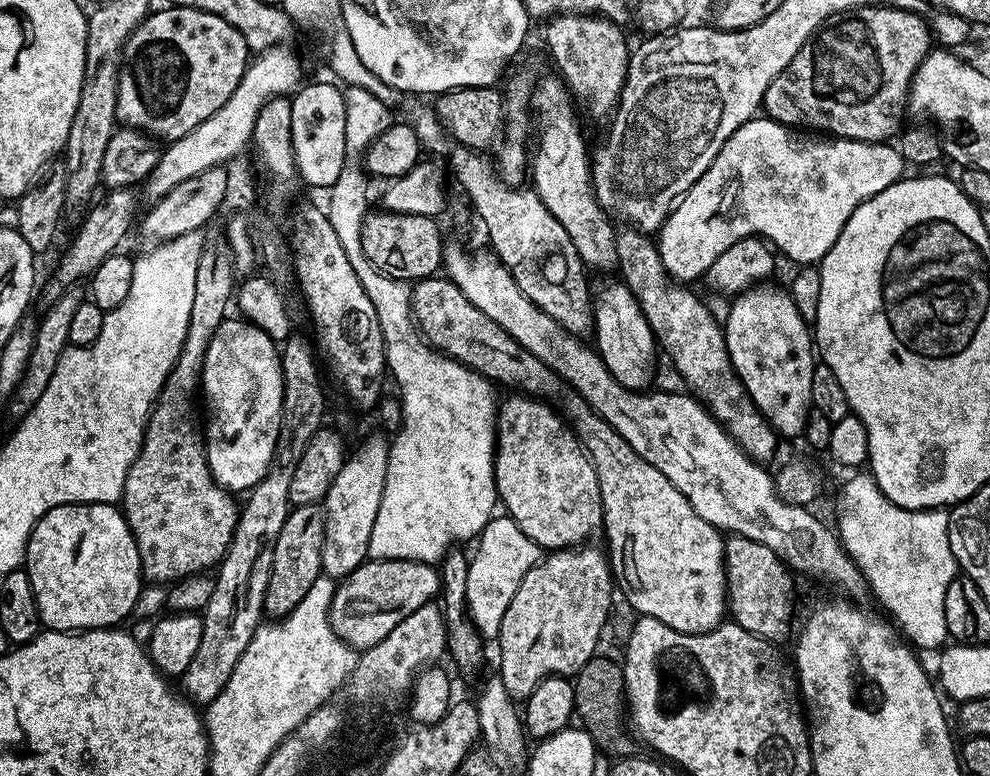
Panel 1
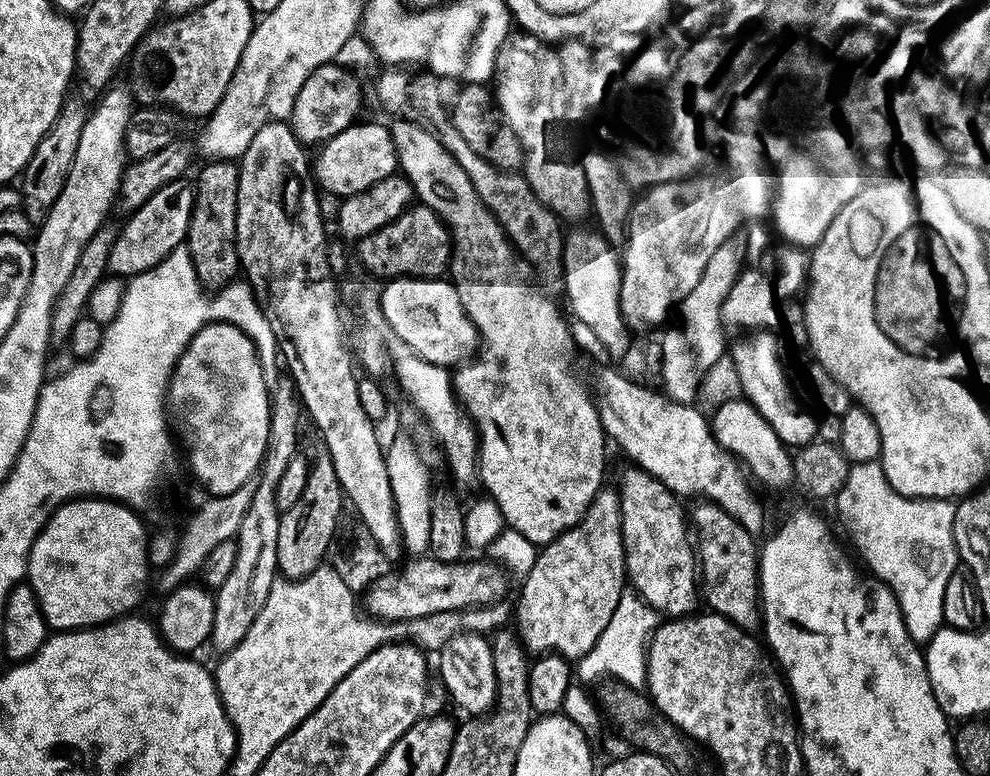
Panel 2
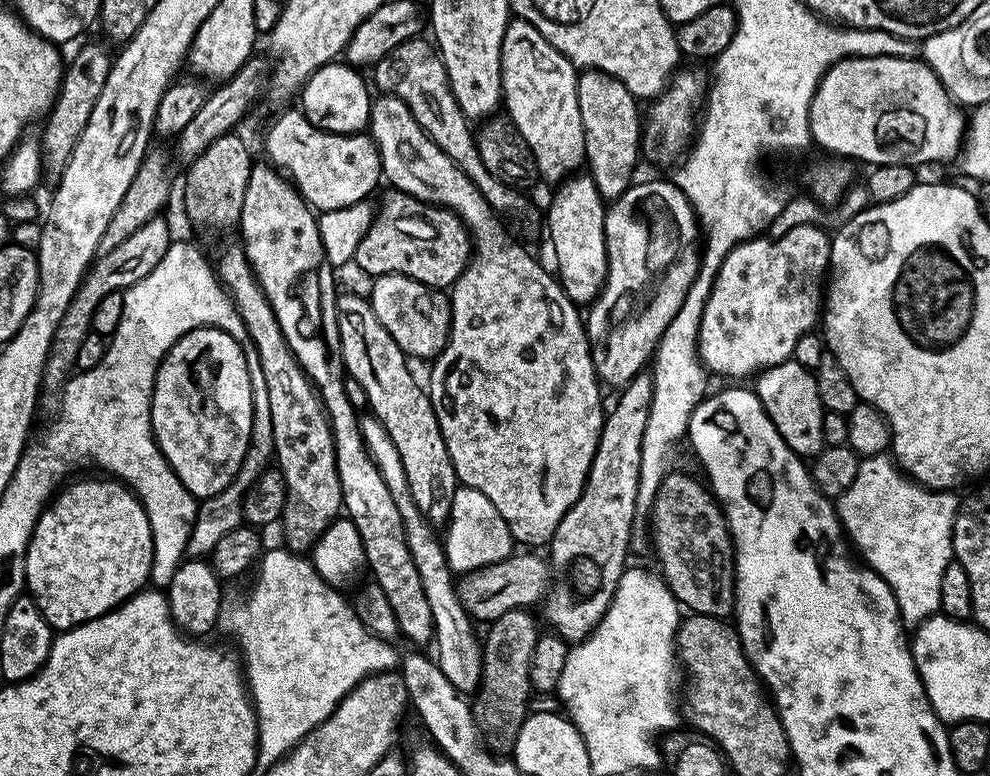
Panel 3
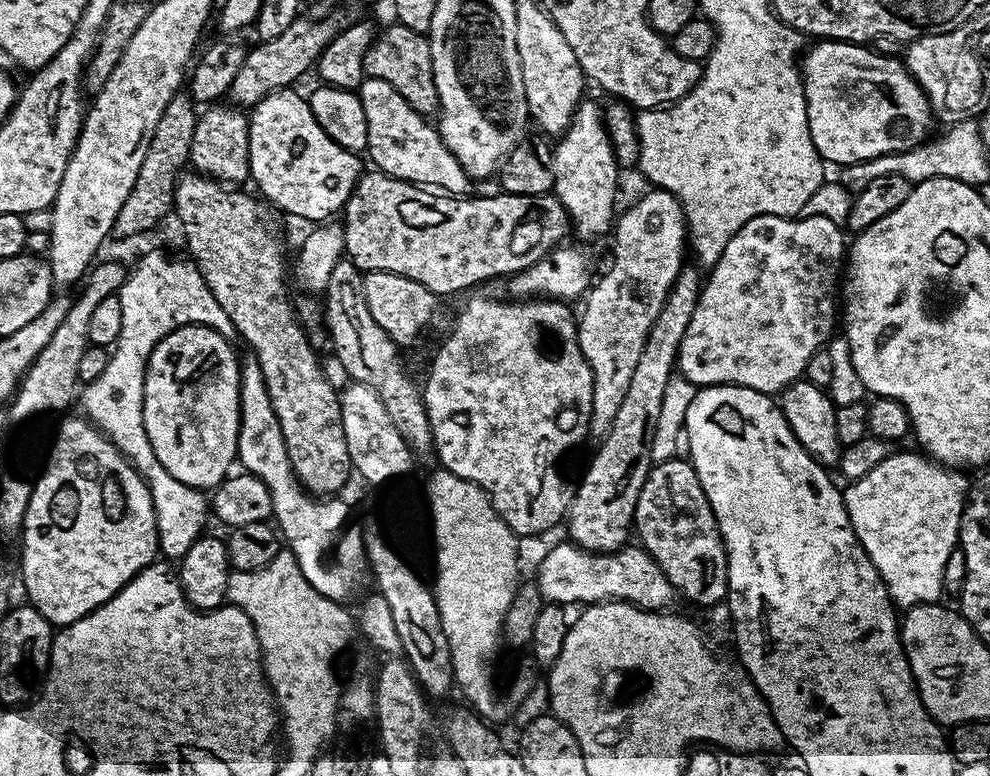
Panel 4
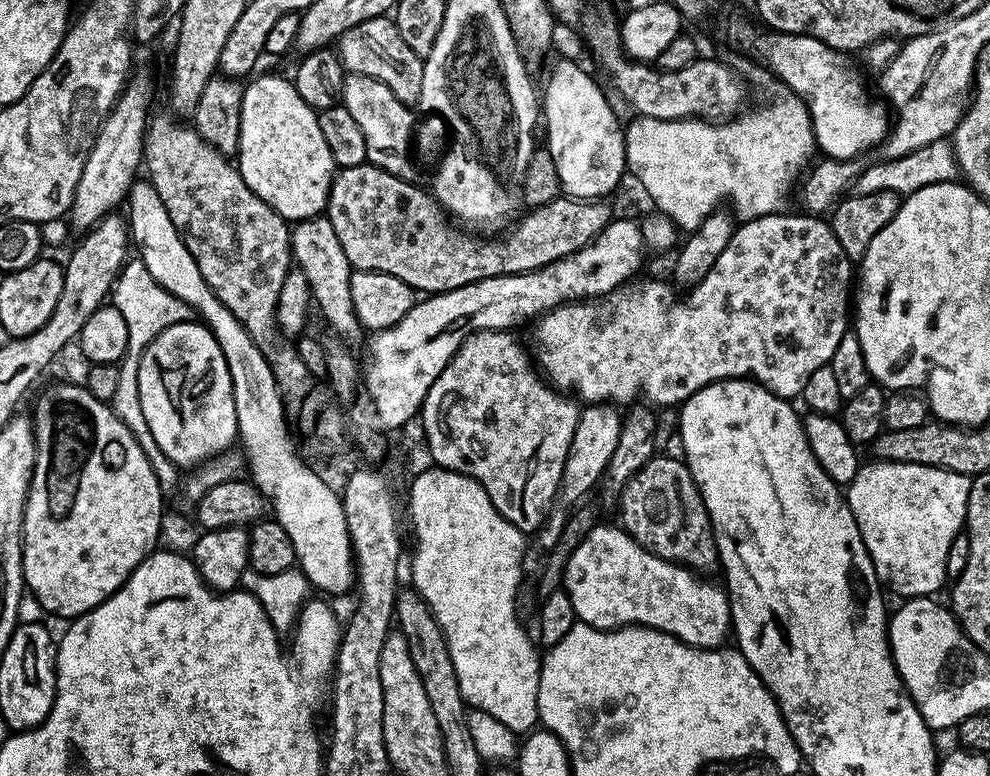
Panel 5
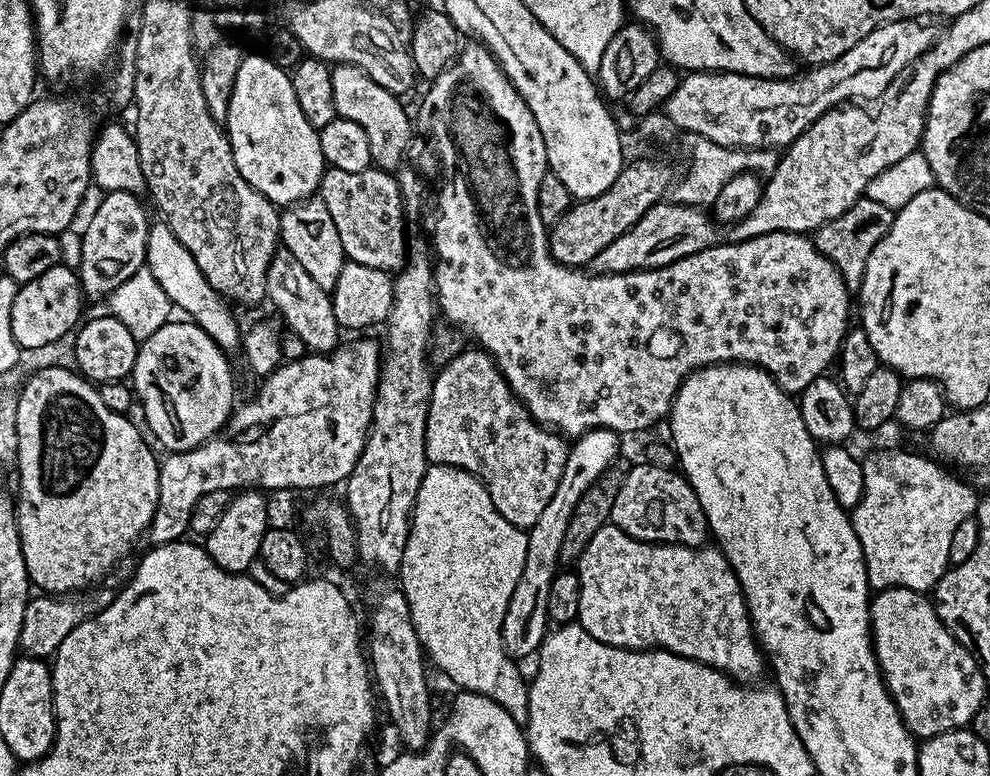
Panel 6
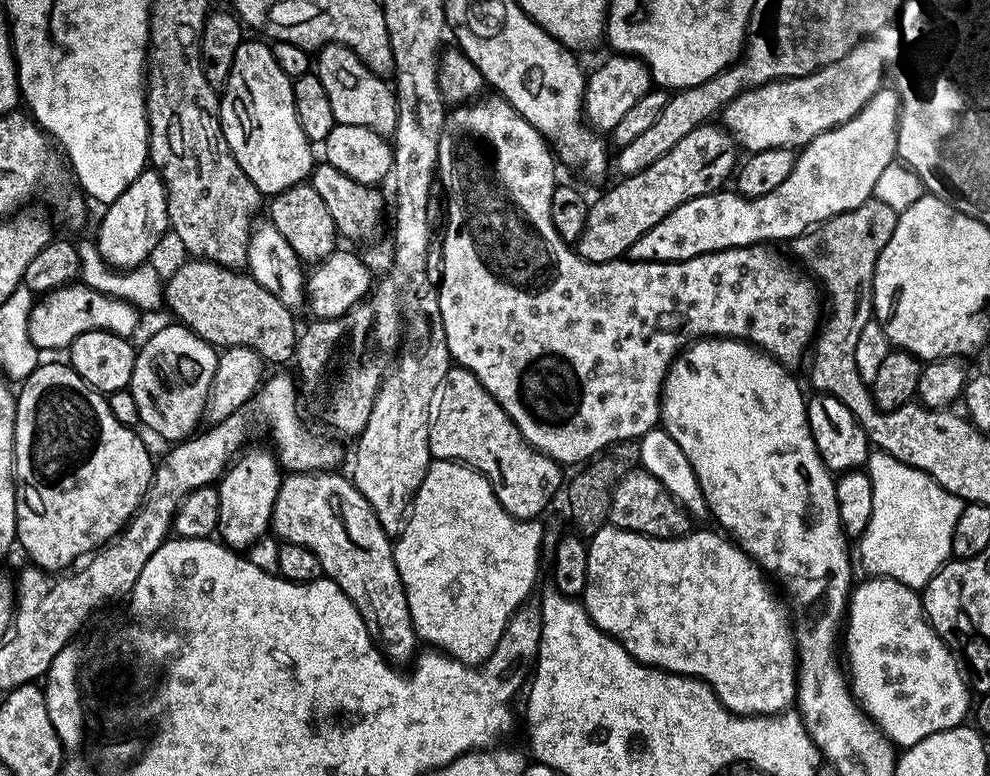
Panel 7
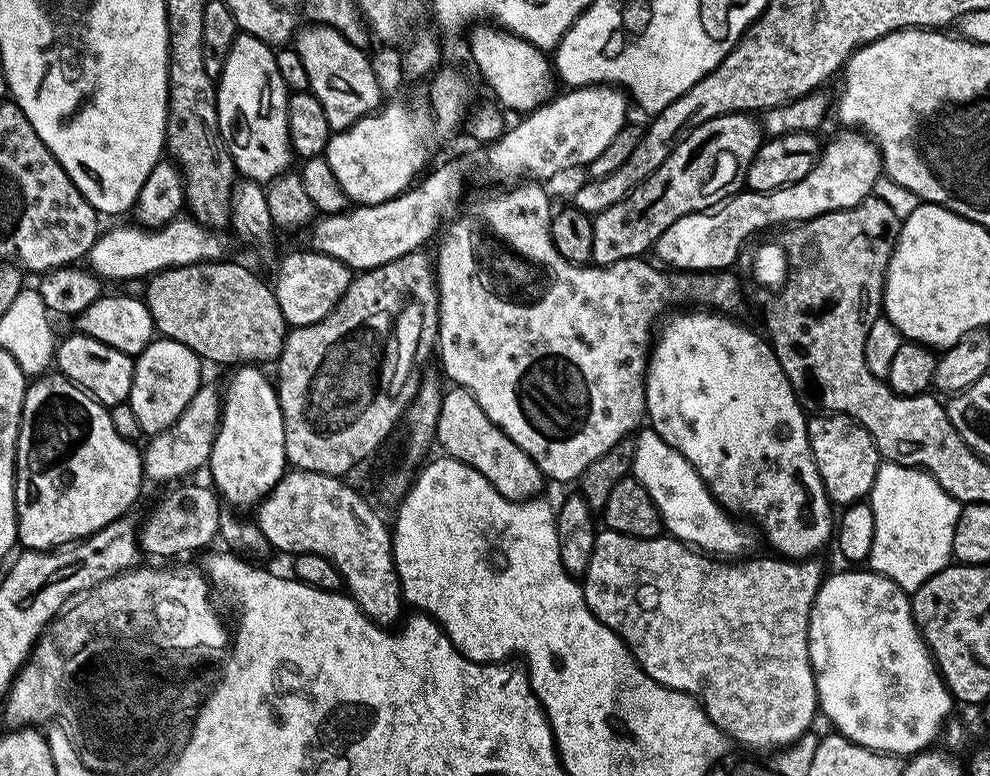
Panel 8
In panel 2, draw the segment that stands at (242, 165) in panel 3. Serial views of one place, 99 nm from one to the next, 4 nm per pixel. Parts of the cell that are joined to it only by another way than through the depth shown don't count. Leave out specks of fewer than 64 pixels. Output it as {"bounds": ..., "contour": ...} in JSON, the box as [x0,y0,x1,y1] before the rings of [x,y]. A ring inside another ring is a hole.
{"bounds":[186,160,241,290],"contour":[[[214,160],[205,165],[200,172],[200,177],[194,180],[196,197],[194,198],[194,210],[190,214],[186,247],[196,271],[197,285],[204,290],[215,290],[235,281],[241,271],[236,249],[240,170],[230,160]]]}

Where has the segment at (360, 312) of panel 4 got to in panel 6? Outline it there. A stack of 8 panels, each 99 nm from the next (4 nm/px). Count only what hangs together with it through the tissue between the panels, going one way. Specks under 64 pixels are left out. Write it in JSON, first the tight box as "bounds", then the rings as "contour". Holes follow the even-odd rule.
{"bounds":[280,200,346,290],"contour":[[[299,200],[280,212],[280,244],[283,251],[302,262],[306,274],[310,274],[318,286],[330,290],[338,282],[338,274],[342,274],[342,266],[346,263],[342,242],[338,238],[338,226],[334,226],[334,218],[330,218],[330,210],[326,210],[324,200]]]}

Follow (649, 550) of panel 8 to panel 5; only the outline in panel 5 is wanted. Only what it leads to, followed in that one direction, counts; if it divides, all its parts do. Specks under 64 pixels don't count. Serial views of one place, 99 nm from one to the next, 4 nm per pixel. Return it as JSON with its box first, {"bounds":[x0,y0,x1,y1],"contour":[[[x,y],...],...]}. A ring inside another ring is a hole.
{"bounds":[562,522,732,648],"contour":[[[604,522],[597,523],[596,527],[592,528],[590,530],[590,534],[586,534],[586,538],[582,538],[582,546],[578,546],[574,550],[574,554],[570,554],[570,562],[568,565],[564,568],[564,583],[562,585],[563,591],[567,592],[570,599],[572,599],[572,605],[574,606],[574,610],[576,611],[576,619],[581,624],[588,624],[591,626],[591,628],[600,628],[604,632],[610,632],[614,628],[631,628],[633,626],[639,626],[642,628],[653,628],[654,630],[658,630],[659,632],[665,632],[666,634],[670,634],[674,638],[678,638],[681,640],[684,644],[689,644],[690,646],[694,646],[695,648],[719,648],[721,645],[725,643],[724,640],[727,638],[729,639],[730,636],[730,629],[732,627],[732,611],[730,610],[730,601],[728,601],[728,593],[725,591],[723,587],[719,583],[711,584],[711,579],[705,578],[703,575],[697,574],[692,571],[691,568],[683,568],[680,564],[672,564],[669,562],[669,560],[663,560],[661,556],[655,556],[653,552],[648,552],[646,549],[644,549],[641,544],[636,541],[636,539],[632,536],[629,536],[627,532],[624,531],[623,527],[615,526],[616,528],[611,528],[610,525],[604,524]]]}

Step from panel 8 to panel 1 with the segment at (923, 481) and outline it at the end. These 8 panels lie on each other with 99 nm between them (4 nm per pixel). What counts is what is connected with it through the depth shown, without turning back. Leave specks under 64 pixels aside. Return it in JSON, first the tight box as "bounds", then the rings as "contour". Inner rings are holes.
{"bounds":[838,470,958,649],"contour":[[[860,470],[849,476],[852,477],[840,492],[838,527],[840,542],[848,557],[859,566],[867,589],[876,595],[877,602],[889,612],[887,615],[899,629],[912,638],[911,643],[917,649],[943,649],[949,639],[946,589],[958,574],[958,565],[950,550],[948,512],[915,512],[903,508],[882,494],[876,479],[867,471]]]}

